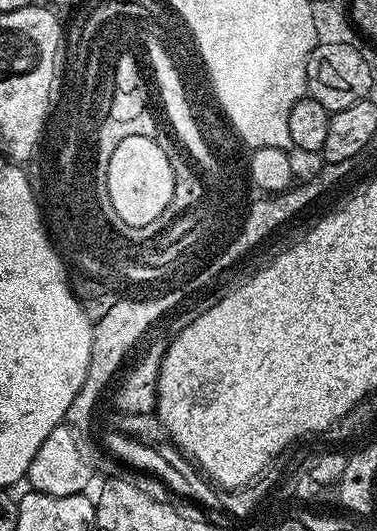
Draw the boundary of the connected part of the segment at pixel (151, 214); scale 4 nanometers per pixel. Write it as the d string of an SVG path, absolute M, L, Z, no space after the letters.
M131 135L119 143L107 168L107 195L111 195L111 207L115 207L115 215L119 215L123 223L144 229L147 223L163 215L174 191L171 163L160 140Z

